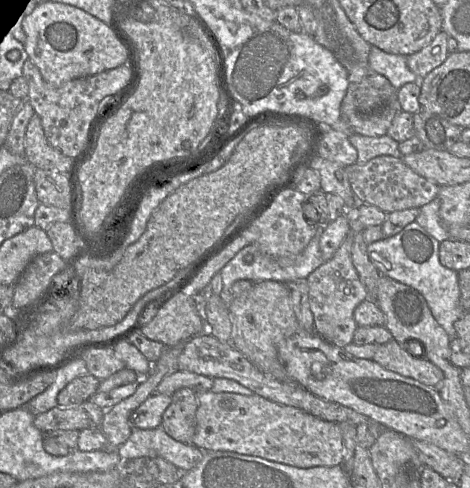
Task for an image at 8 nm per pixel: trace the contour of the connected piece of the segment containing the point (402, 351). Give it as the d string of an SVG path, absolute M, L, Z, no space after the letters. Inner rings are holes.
M394 339L380 345L373 360L384 369L413 378L425 385L437 387L443 380L441 369L427 358L417 358Z

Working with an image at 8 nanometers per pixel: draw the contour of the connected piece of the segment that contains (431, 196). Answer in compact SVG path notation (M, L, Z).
M388 155L377 156L370 159L364 165L355 163L346 166L345 172L359 204L374 205L386 213L392 213L410 208L420 208L434 200L438 196L441 187L414 172L403 162L402 157Z

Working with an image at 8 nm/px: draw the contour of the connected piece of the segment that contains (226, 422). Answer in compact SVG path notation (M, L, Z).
M212 391L195 393L198 409L196 411L196 432L193 445L200 450L231 451L298 468L332 467L342 464L344 445L338 423L317 418L299 408L279 404L256 394L246 396L229 392L214 393Z

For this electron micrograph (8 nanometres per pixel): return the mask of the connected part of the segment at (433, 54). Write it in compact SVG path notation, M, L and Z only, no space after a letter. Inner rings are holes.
M440 31L432 42L420 51L407 56L408 68L418 76L419 79L427 76L432 70L439 67L449 55L447 49L448 35Z

